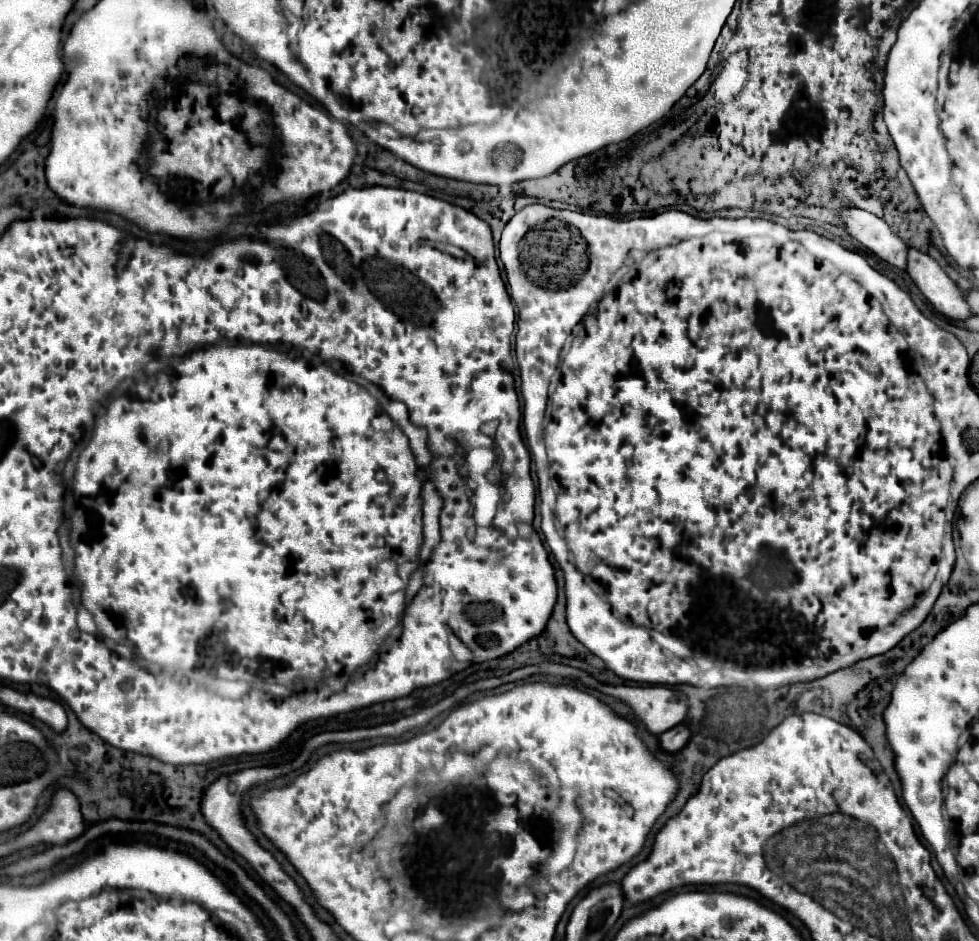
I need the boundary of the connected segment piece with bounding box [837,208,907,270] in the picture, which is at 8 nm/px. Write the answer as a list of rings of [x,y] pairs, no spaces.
[[[839,208],[837,216],[841,218],[851,238],[861,242],[891,266],[897,266],[901,270],[905,268],[907,244],[899,236],[895,236],[881,218],[859,208]]]

